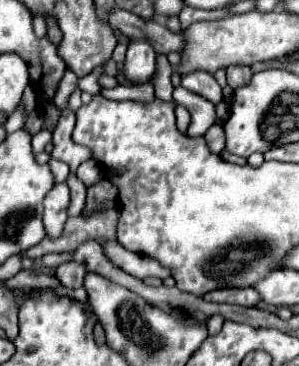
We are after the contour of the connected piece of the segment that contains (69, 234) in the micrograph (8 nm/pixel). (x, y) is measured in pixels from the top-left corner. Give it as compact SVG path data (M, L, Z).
M115 206L111 210L95 214L91 218L83 218L83 216L69 218L63 234L55 242L45 238L37 246L29 248L25 252L25 256L39 258L39 256L45 256L45 254L51 254L51 252L71 252L71 250L79 248L83 242L87 242L87 240L97 240L99 244L109 242L109 240L117 242L119 214L121 214L121 210L119 210L119 206Z

